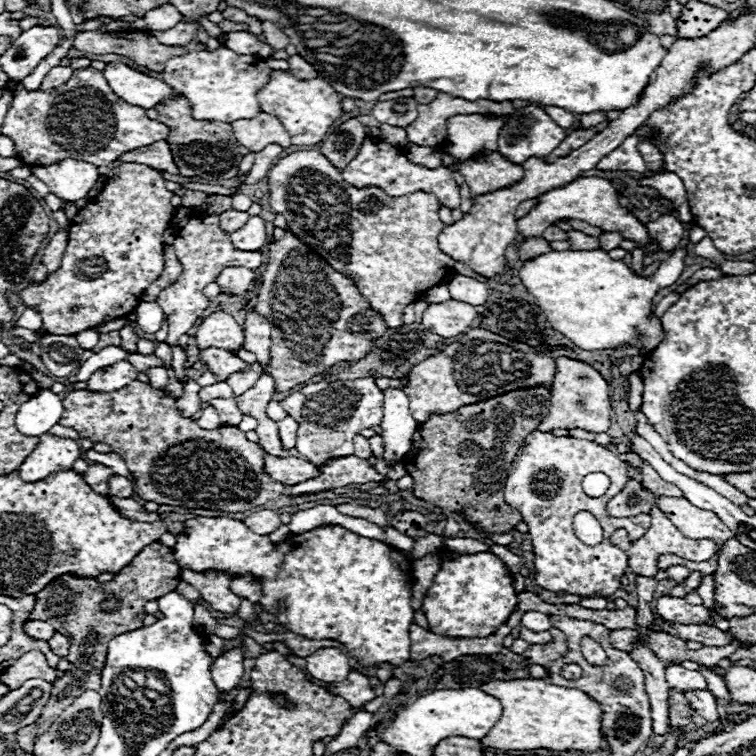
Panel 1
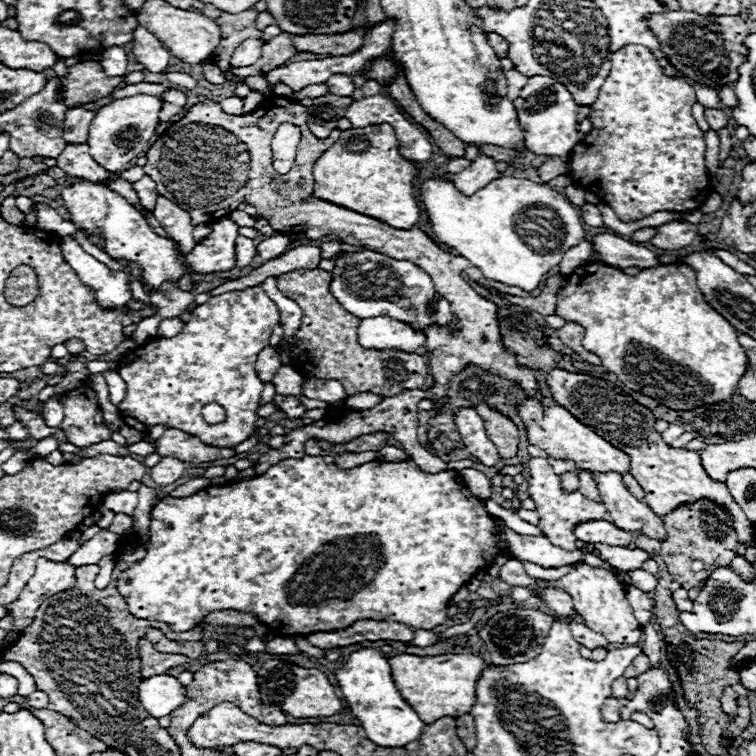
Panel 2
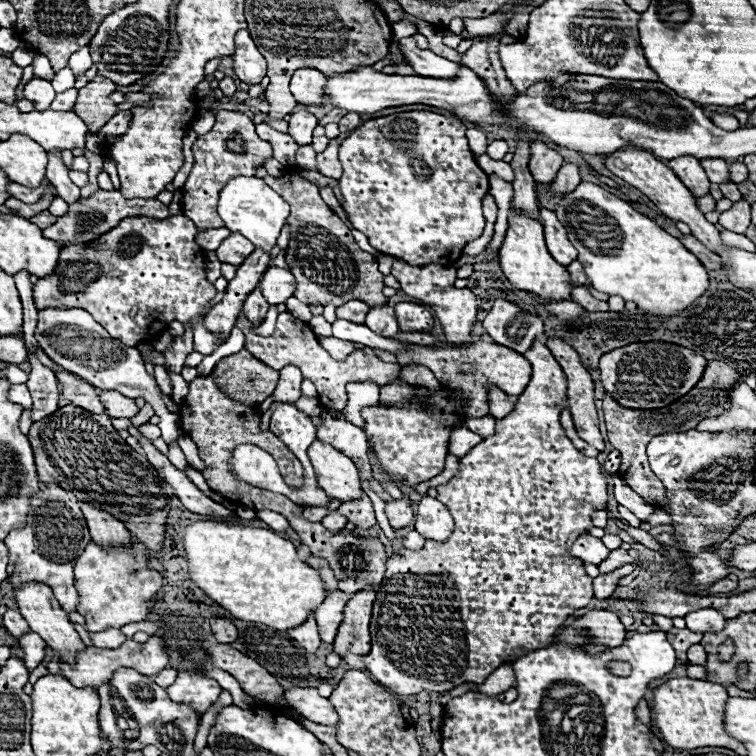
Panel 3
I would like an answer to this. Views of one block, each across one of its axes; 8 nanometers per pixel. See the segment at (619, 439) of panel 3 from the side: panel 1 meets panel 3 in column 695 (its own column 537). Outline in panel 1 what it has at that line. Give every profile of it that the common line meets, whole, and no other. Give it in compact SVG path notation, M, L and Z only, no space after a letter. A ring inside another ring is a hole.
M536 386L532 390L514 390L500 398L490 398L488 402L478 402L472 406L464 406L452 414L430 414L426 422L418 426L414 432L414 446L404 456L404 468L414 478L414 494L426 502L436 502L446 514L462 510L462 516L470 522L478 524L488 534L502 534L514 528L522 514L512 510L512 506L504 500L504 482L524 438L532 434L538 424L546 418L550 410L550 390L544 386Z

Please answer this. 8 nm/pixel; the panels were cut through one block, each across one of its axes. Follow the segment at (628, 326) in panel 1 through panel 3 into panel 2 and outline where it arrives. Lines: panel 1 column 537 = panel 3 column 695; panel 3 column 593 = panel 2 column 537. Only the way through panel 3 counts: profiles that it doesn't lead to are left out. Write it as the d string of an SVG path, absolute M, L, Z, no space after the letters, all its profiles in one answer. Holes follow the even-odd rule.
M430 176L420 184L420 192L424 208L430 216L432 232L442 244L458 250L458 254L480 268L486 278L508 286L518 286L528 292L540 286L542 276L562 260L568 248L584 240L582 218L568 202L568 198L552 190L548 184L536 184L526 178L506 176L492 180L472 196L464 196L456 190L452 180L446 180L444 176Z

